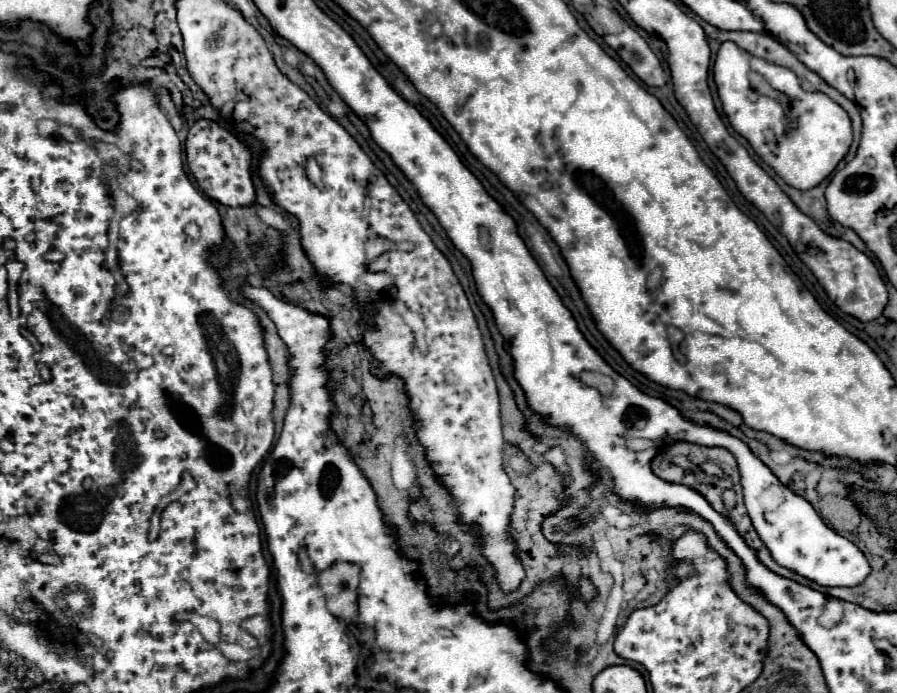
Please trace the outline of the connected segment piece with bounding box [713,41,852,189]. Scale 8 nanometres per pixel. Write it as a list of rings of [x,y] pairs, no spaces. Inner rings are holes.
[[[724,41],[716,55],[713,75],[722,109],[732,129],[748,139],[754,153],[766,161],[790,187],[812,189],[820,185],[848,153],[852,143],[848,113],[828,95],[804,91],[798,77],[790,69],[756,59],[736,43]],[[745,71],[756,71],[760,75],[745,75]],[[762,93],[784,93],[798,101],[792,107],[798,121],[798,129],[792,137],[786,137],[786,129],[782,125],[782,107],[778,107],[774,99],[760,97]]]

